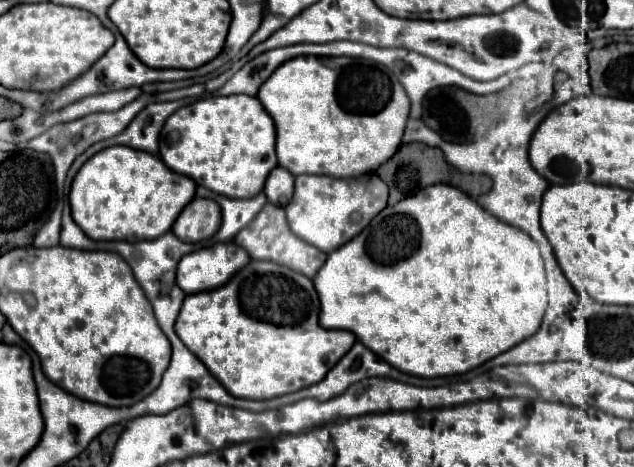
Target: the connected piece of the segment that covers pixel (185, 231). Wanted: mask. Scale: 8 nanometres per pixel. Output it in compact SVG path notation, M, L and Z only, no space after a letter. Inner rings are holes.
M192 199L172 225L172 233L186 243L210 239L220 227L220 207L212 199Z

